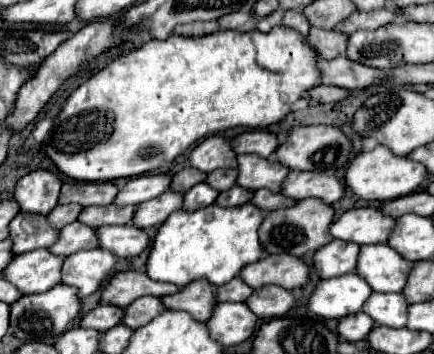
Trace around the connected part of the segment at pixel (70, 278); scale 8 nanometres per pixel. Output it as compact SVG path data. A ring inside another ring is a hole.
M101 247L91 251L77 251L63 263L63 283L77 287L79 297L87 297L95 293L115 271L117 261L119 259L115 259L113 253Z

